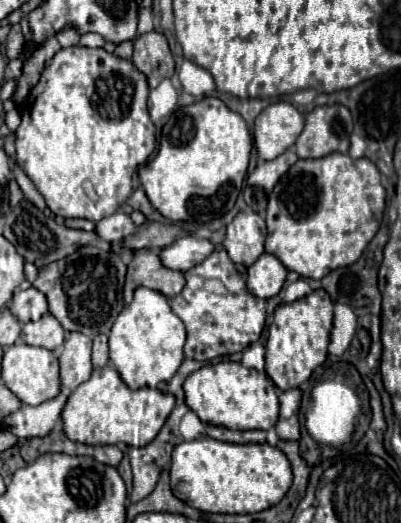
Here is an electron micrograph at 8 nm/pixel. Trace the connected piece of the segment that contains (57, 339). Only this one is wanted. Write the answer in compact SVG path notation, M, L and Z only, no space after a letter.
M45 314L37 322L27 322L21 338L25 338L25 344L29 346L41 346L55 352L63 346L63 328L55 316Z

